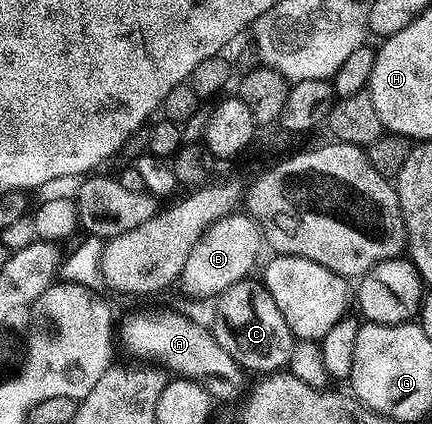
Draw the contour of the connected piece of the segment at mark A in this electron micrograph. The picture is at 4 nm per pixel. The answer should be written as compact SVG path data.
M136 311L126 316L118 323L118 343L136 358L133 360L159 365L173 376L201 383L208 388L213 400L238 399L245 390L244 368L218 345L207 326L195 323L180 311Z

